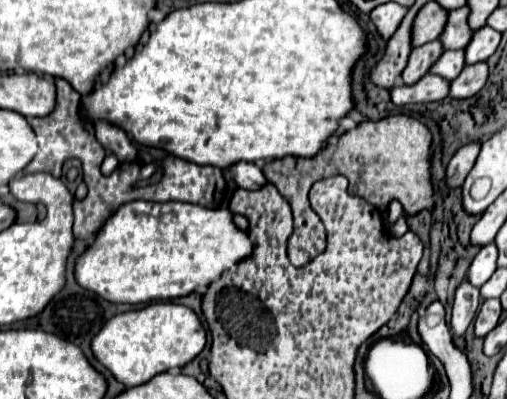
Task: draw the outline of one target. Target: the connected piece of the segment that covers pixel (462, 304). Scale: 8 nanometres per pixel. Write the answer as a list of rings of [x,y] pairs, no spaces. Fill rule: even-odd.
[[[464,278],[464,282],[458,286],[456,290],[456,298],[454,298],[454,308],[452,308],[452,332],[454,334],[464,334],[468,324],[474,320],[478,306],[480,306],[480,288],[472,286],[468,282],[468,278]]]

